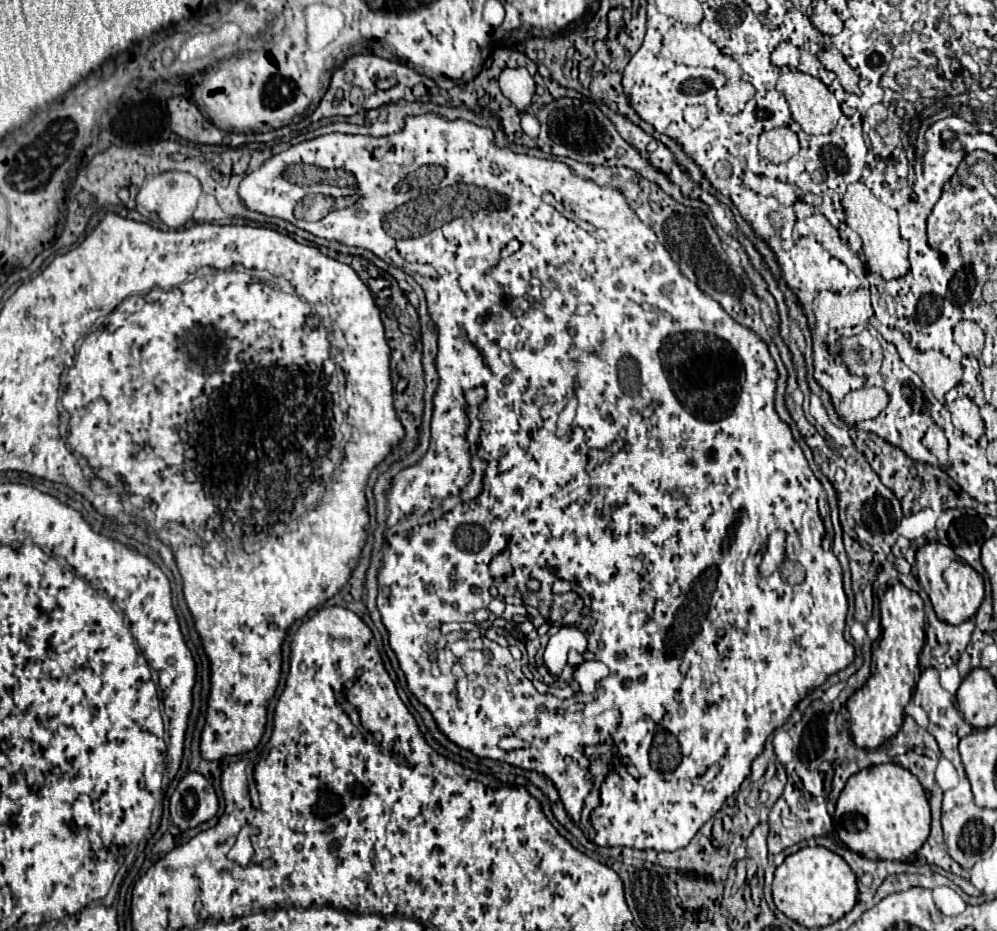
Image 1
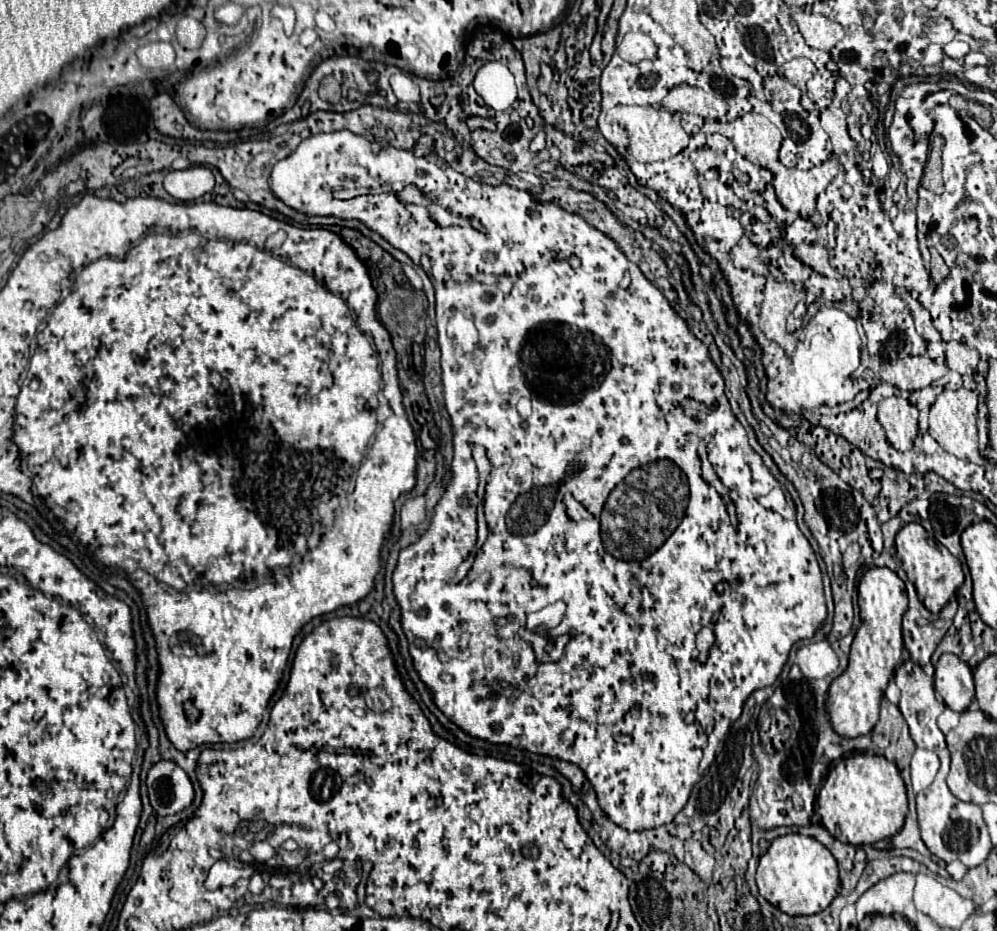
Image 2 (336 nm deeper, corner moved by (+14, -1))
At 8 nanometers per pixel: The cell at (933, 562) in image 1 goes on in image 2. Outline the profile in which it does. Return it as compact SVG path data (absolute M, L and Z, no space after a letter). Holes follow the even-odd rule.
M915 522L899 530L895 538L895 548L897 548L897 558L903 562L903 570L907 572L909 580L915 584L923 606L927 610L933 610L933 614L939 614L965 580L959 560L945 546L941 546L933 536L929 536L921 524Z

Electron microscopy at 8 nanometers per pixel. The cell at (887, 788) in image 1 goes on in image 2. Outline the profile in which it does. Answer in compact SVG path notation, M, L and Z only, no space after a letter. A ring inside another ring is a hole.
M855 754L841 758L833 770L829 770L819 790L817 814L833 838L853 846L893 838L893 834L901 830L901 822L905 822L907 814L907 792L899 768L885 756L877 754Z

